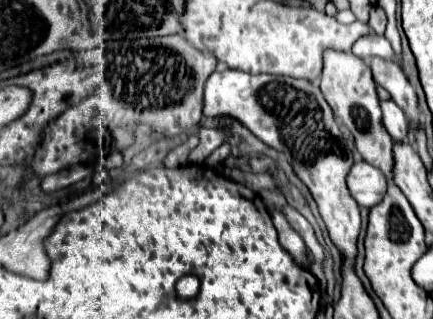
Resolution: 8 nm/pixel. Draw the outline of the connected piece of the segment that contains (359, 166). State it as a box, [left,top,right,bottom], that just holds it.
[347,157,387,207]

